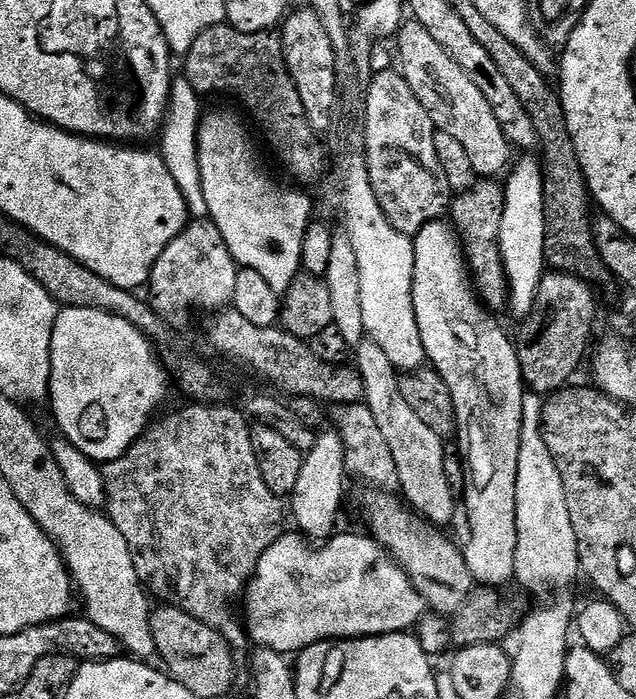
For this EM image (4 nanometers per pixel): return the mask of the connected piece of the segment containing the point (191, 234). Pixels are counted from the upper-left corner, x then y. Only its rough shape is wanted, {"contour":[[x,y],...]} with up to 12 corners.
{"contour":[[216,223],[184,225],[152,267],[165,318],[231,305],[238,265]]}

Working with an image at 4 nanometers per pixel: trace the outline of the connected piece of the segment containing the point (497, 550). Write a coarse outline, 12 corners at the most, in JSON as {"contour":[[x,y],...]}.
{"contour":[[451,223],[413,239],[414,314],[462,445],[473,581],[516,574],[526,385]]}

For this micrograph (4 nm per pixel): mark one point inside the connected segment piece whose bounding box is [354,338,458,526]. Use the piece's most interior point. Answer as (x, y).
(418, 452)

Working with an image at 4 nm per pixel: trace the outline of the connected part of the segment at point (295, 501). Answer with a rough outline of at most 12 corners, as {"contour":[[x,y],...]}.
{"contour":[[321,431],[290,497],[309,541],[337,531],[344,500],[344,447]]}

